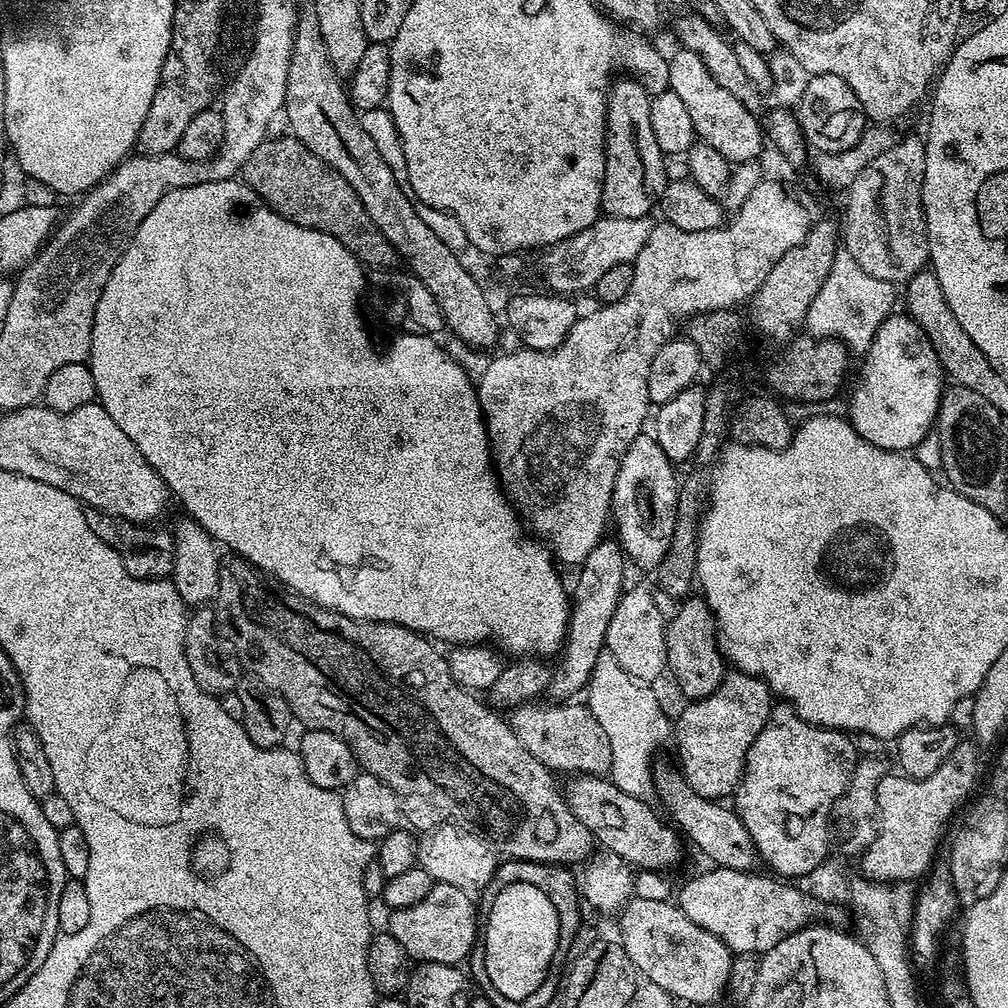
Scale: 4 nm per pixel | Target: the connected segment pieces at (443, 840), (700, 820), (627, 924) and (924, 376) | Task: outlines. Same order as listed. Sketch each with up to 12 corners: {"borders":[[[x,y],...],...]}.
{"borders":[[[444,825],[416,842],[435,883],[480,892],[500,858],[477,833]],[[675,767],[655,795],[715,867],[753,871],[758,857],[727,803],[694,794]],[[633,898],[618,943],[677,1001],[725,995],[734,954],[675,903]],[[918,322],[878,326],[848,400],[887,452],[930,435],[946,377]]]}

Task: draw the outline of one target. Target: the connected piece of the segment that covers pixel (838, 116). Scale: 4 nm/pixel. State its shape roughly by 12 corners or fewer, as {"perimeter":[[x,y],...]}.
{"perimeter":[[838,74],[809,75],[794,105],[805,145],[850,150],[864,107]]}

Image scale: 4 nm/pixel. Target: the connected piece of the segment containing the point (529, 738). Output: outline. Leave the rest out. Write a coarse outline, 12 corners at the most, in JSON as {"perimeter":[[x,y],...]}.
{"perimeter":[[525,702],[516,737],[553,773],[601,776],[610,738],[583,704]]}

